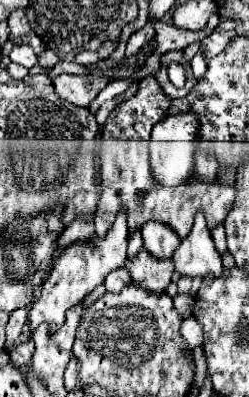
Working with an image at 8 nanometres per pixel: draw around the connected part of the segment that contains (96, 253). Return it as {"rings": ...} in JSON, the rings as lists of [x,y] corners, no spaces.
{"rings":[[[121,210],[117,214],[115,224],[111,226],[111,230],[107,232],[105,238],[93,236],[89,240],[75,242],[75,244],[71,244],[71,248],[55,254],[49,278],[39,286],[33,308],[29,312],[29,332],[33,332],[39,324],[47,324],[49,334],[55,334],[63,326],[65,312],[69,308],[73,308],[75,304],[83,302],[83,298],[87,294],[91,294],[97,286],[101,286],[105,282],[105,276],[111,270],[125,264],[125,260],[127,260],[127,238],[129,238],[127,216],[125,216],[125,210]]]}

